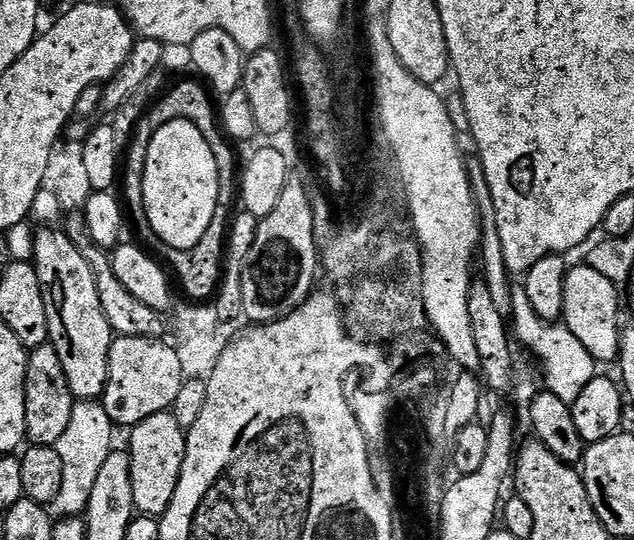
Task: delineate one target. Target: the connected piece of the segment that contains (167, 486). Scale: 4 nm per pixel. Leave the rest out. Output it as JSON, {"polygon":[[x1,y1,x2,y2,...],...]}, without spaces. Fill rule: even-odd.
{"polygon":[[171,410,159,411,146,417,131,428,126,444,130,457,130,489,132,505,140,515,159,517,164,514,174,495,178,483,184,450,186,449,186,431,178,425]]}

